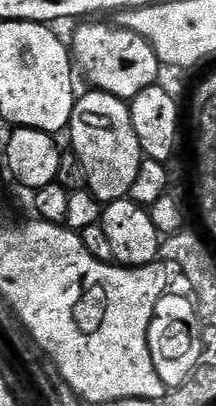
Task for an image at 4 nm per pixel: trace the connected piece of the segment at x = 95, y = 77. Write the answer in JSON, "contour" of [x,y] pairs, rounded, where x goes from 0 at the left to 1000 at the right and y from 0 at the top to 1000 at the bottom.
{"contour":[[[384,54],[366,71],[319,89],[319,126],[338,140],[352,170],[384,175],[384,187],[407,197],[426,219],[523,232],[546,246],[602,249],[653,222],[704,214],[736,187],[745,153],[690,113],[667,89],[616,84],[593,69],[514,59],[440,54],[417,69],[417,57]]]}

